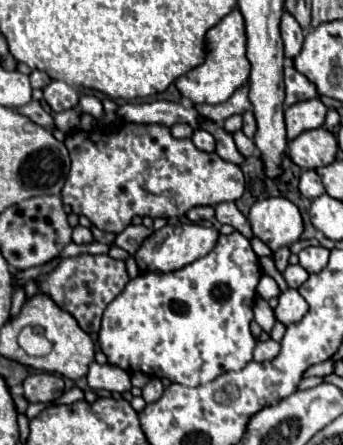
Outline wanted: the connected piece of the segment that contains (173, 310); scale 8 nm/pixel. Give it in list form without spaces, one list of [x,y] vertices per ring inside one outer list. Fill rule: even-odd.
[[[238,231],[220,235],[216,247],[202,259],[168,275],[140,273],[132,279],[102,315],[102,327],[98,333],[100,349],[108,357],[110,365],[116,365],[126,373],[142,371],[150,377],[168,379],[188,387],[204,385],[228,371],[238,371],[252,361],[256,345],[250,333],[250,321],[254,319],[252,307],[260,277],[262,269],[250,241]]]

